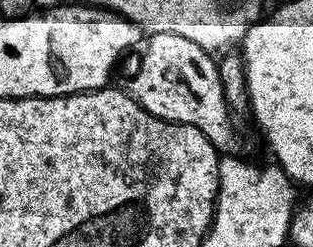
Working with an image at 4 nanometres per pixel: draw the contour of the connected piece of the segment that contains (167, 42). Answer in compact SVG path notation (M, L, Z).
M150 34L145 39L145 46L134 79L125 83L126 93L131 94L152 116L200 128L215 150L237 151L234 149L238 146L238 138L230 123L231 107L224 96L218 64L211 51L200 48L200 44L192 44L192 40L184 40L184 36L171 34Z

